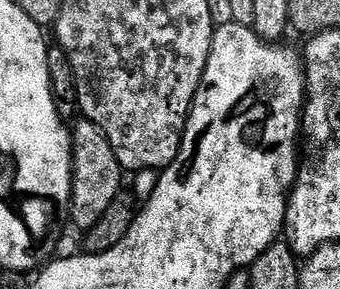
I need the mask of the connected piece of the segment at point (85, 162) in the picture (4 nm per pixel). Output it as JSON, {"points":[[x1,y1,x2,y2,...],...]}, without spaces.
{"points":[[79,120,71,130,71,212,70,221,75,221,79,232,85,232,105,216,109,204,117,200,124,189,125,171,119,165,117,156,105,136,105,132,97,124]]}

